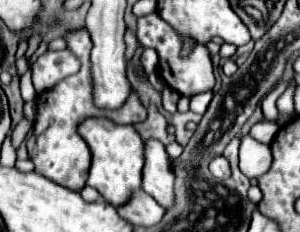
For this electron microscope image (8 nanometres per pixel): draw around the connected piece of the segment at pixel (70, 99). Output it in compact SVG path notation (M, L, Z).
M86 29L74 31L66 35L68 39L68 49L80 59L80 71L76 75L64 77L60 83L54 85L54 89L44 91L42 95L36 97L36 123L32 127L32 135L28 139L28 155L34 163L34 171L66 189L80 191L86 185L88 177L88 167L90 167L90 151L84 145L84 139L80 139L76 125L84 117L108 117L114 123L124 123L124 125L134 125L140 123L148 117L146 107L140 103L138 95L131 89L128 101L120 109L98 109L94 105L94 87L92 87L92 71L90 71L90 49L92 41Z

